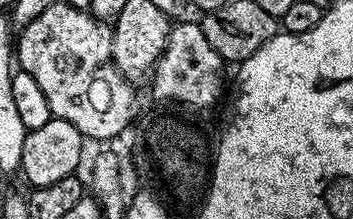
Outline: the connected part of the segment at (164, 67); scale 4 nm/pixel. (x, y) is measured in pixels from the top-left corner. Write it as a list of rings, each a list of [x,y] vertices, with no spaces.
[[[200,23],[172,25],[165,53],[159,57],[151,73],[153,96],[157,100],[174,100],[177,104],[190,104],[193,108],[209,108],[221,96],[225,84],[226,61],[207,42]]]

